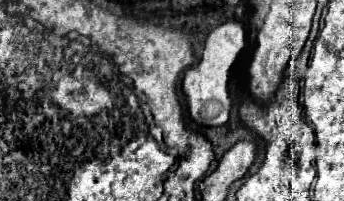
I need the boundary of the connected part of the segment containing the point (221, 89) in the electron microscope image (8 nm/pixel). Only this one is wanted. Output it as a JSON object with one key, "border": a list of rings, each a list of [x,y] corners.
{"border":[[[224,22],[208,34],[200,62],[190,66],[182,80],[182,90],[184,90],[186,102],[188,102],[188,114],[196,124],[222,126],[228,122],[230,108],[232,108],[232,98],[228,92],[230,90],[228,88],[230,68],[234,66],[234,62],[236,62],[238,54],[244,50],[244,46],[246,46],[244,26],[238,22]]]}

